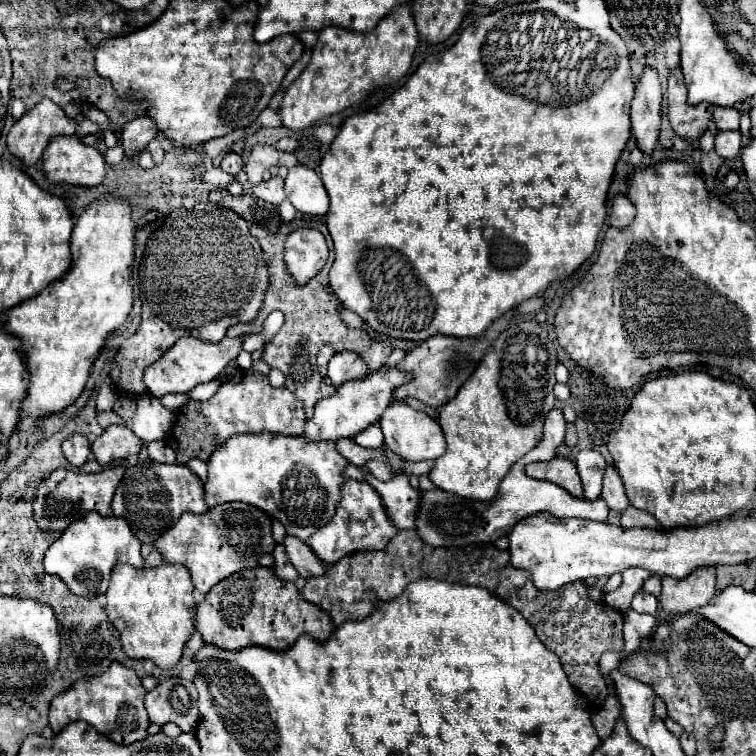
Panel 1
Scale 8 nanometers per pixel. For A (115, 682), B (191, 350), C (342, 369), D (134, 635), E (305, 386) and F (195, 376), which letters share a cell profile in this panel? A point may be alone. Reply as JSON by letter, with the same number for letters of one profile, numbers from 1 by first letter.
{"A":1,"B":2,"C":3,"D":4,"E":5,"F":2}

